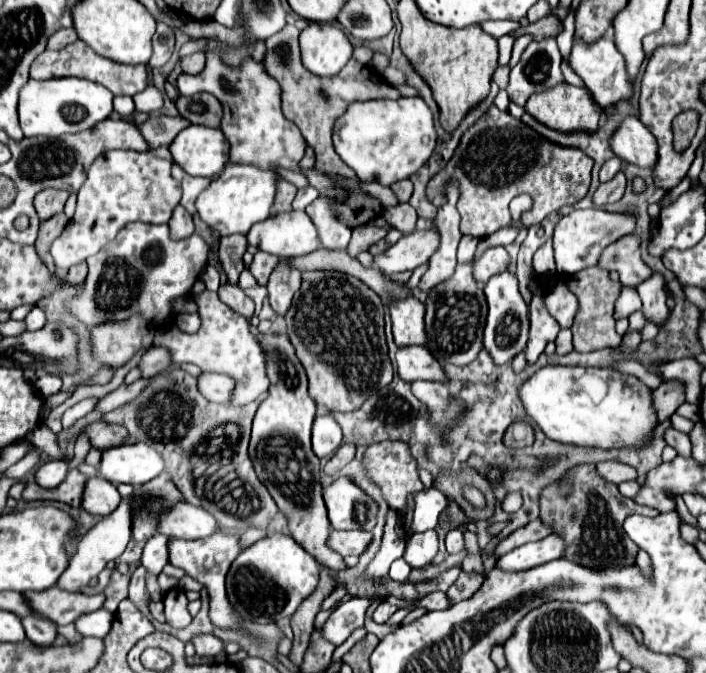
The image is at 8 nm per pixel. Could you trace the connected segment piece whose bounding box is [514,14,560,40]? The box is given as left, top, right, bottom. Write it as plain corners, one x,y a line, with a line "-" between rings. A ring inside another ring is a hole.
550,14
550,16
538,20
538,22
530,24
530,26
526,26
526,28
518,28
518,30
514,32
514,36
530,34
534,40
544,40
544,38
550,38
552,34
558,36
558,34
560,34
558,26
560,26
560,20
558,20
554,14

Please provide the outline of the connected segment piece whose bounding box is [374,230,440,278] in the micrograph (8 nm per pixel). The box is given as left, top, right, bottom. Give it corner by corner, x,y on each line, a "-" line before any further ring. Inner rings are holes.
432,230
406,234
394,246
384,250
384,254
374,256
374,268
380,270
386,278
398,272
414,270
426,260
430,260
430,256
438,248
438,242
440,238

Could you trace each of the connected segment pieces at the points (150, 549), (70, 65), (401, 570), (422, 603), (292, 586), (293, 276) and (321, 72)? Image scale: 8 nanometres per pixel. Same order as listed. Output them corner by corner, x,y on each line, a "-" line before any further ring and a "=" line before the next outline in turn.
156,534
146,542
140,564
146,568
146,572
158,576
166,562
168,562
168,536
=
76,40
74,44
62,48
62,50
44,50
30,66
30,78
34,80
48,80
48,78
58,78
58,76
76,76
76,78
86,78
92,82
98,82
106,86
114,96
134,96
142,92
148,86
148,68
138,64
138,66
126,66
118,64
114,60
108,60
104,56
98,56
86,42
=
398,558
396,562
392,562
392,568
390,568
390,578
392,578
392,580
396,580
396,582
408,582
410,572
412,572
410,564
408,564
404,558
=
430,592
430,594
422,596
422,598
418,598
416,606
426,608
426,610
444,610
444,608
450,606
450,600
448,600
448,596
444,592
=
274,534
242,550
226,576
226,592
236,614
248,622
278,622
292,616
320,582
320,564
292,536
=
280,262
274,268
266,288
268,288
268,300
270,300
272,310
278,316
284,316
288,312
294,292
300,288
300,272
292,266
288,266
286,262
=
310,22
300,34
302,64
316,76
336,76
352,58
348,36
332,24

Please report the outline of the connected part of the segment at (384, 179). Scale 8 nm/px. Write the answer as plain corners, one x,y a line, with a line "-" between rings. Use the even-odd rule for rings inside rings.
422,98
354,102
334,126
334,148
362,182
390,186
418,172
436,148
434,116

